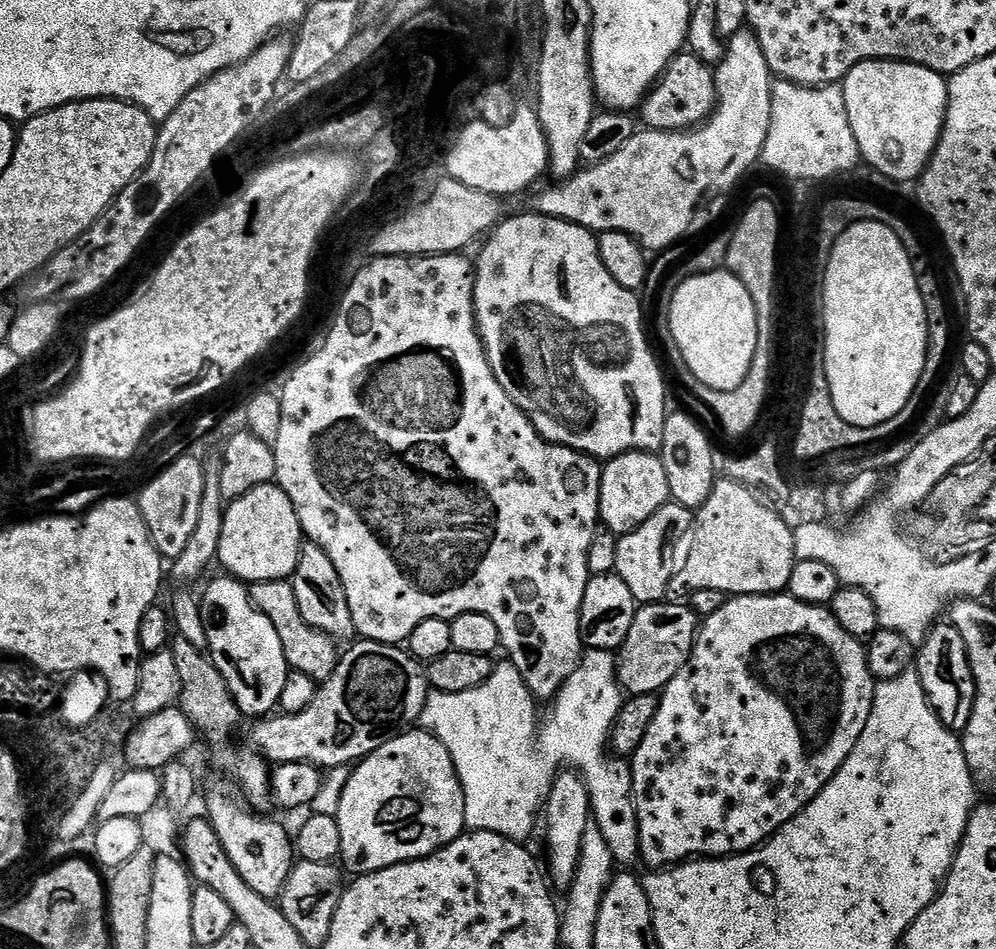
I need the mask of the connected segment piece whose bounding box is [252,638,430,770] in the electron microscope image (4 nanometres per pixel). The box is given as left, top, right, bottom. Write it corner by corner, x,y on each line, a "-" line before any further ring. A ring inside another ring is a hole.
357,639
353,648
343,649
334,674
317,687
314,702
298,714
272,714
255,721
252,740
261,756
273,765
286,762
306,762
321,770
340,768
343,764
355,765
374,750
378,750
388,739
389,734
407,729
420,719
430,691
428,677
421,661
409,654
403,647
383,644
373,640

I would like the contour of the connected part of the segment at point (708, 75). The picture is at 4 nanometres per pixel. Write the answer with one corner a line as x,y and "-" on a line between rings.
682,50
680,53
671,60
670,63
666,66
666,70
660,76
660,79
656,81
651,92
648,93
644,98
644,103
640,105
638,109
638,116
640,115
644,119
643,127
645,129
651,130
653,132
687,132
690,128
698,128
705,120
711,116
712,111
716,108
716,73
711,67
707,64
703,64
693,52
690,50

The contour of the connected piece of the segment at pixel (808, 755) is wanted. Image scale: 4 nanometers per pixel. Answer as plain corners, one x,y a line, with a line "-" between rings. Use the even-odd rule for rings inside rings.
787,594
733,596
726,606
722,606
722,610
714,610
714,614
703,617
687,662
659,693
658,714
654,714
654,722
650,722
650,730
646,730
642,738
642,746
638,746
630,758
639,859
641,856
645,866
651,870
663,870
693,858
723,858
760,847
783,824
794,819
826,787
842,762
846,762
850,750
854,750
858,738
862,738
862,730
866,730
877,683
868,665
865,645
850,638
850,634
838,626
834,614
827,607
798,602

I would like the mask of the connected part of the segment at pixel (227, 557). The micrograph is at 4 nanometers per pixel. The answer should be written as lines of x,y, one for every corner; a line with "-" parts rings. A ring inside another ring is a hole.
275,482
263,484
254,490
250,490
250,494
242,494
242,498
231,501
225,507
224,518
217,557
218,564
224,567
221,569
227,575
248,584
266,582
267,580
286,580
291,577
293,570
298,566
302,547
302,533
298,514
294,510
290,498
286,498
286,494
280,489
279,484

